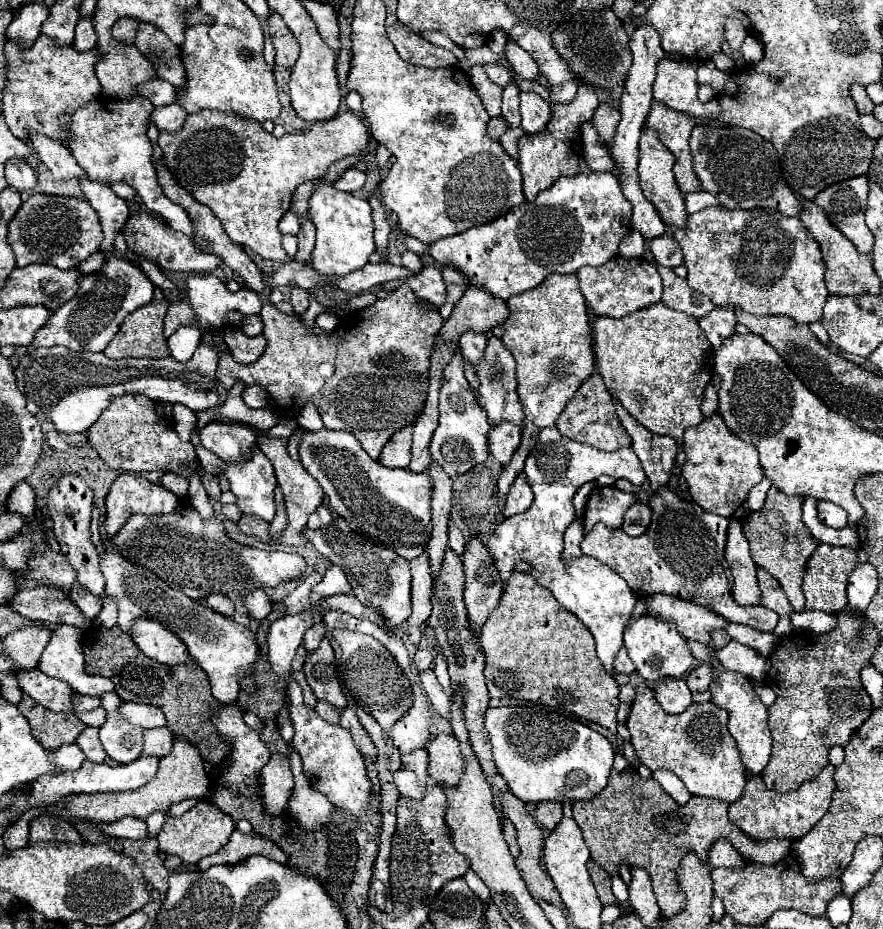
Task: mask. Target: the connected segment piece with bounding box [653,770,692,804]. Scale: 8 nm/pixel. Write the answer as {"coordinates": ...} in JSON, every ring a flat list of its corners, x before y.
{"coordinates":[[657,770,657,772,653,772,653,778,661,784,661,788,663,788,677,804,686,804,689,802,692,796,691,793,673,772,669,772,669,770]]}

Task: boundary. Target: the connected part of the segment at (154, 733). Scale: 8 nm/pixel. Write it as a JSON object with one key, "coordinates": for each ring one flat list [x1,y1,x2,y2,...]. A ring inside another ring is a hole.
{"coordinates":[[155,728,155,730,145,730,143,732,143,752,141,756,157,756,163,758,171,752,173,748,173,734,169,728]]}

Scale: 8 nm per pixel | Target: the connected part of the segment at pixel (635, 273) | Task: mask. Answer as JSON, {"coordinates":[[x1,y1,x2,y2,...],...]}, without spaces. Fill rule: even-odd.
{"coordinates":[[615,256,615,258,607,260,603,266,579,268,577,278,579,278,581,292,589,302,589,308,597,316,605,314,611,318,621,318,625,314,637,312,637,310,661,300,661,276,659,276,655,264,647,262,645,258,625,260,621,256]]}

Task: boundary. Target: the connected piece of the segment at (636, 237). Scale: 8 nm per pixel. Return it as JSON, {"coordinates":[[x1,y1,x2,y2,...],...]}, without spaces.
{"coordinates":[[631,230,627,236,621,238,619,254,637,254,637,256,643,256,645,254,645,240,643,240,643,236,637,230]]}

